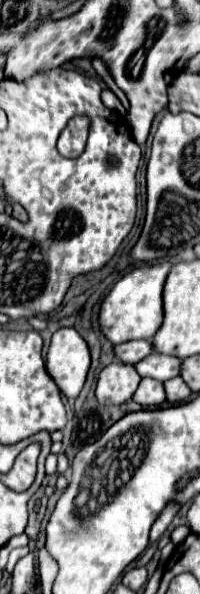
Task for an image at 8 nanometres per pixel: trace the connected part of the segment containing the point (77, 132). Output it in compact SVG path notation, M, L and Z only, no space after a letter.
M84 115L76 116L72 118L64 131L60 133L60 139L58 139L58 151L64 155L64 157L78 157L84 147L86 147L86 139L88 139L88 129L90 129L90 121L88 117Z

